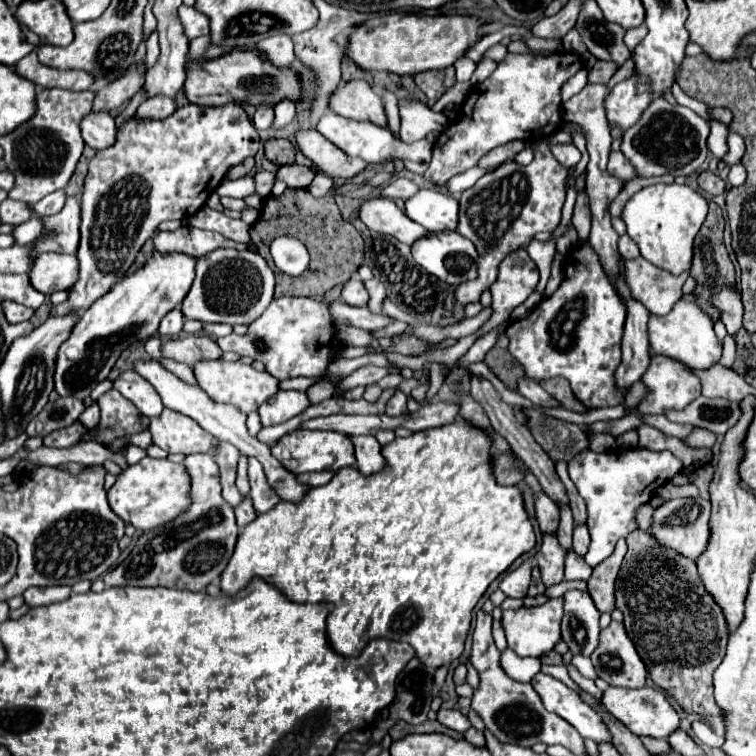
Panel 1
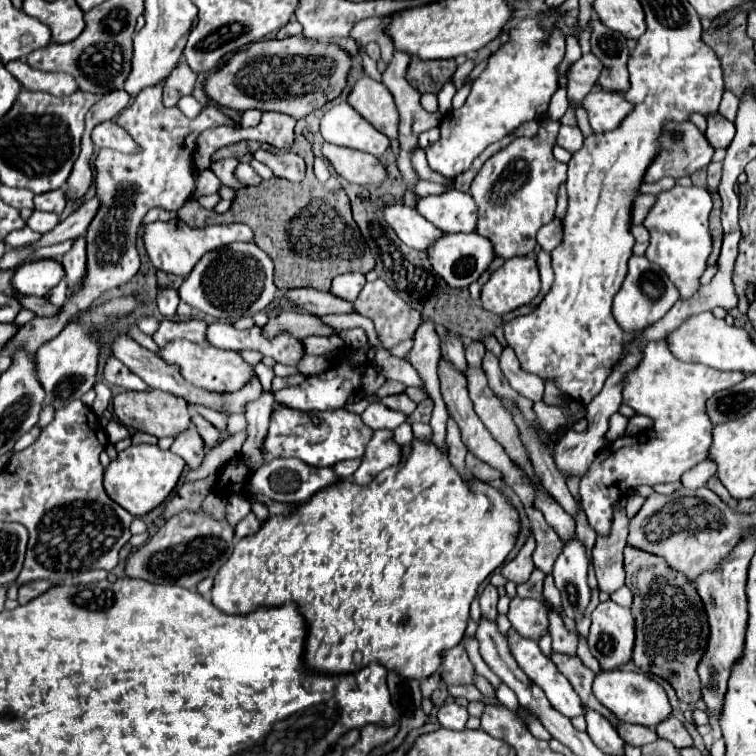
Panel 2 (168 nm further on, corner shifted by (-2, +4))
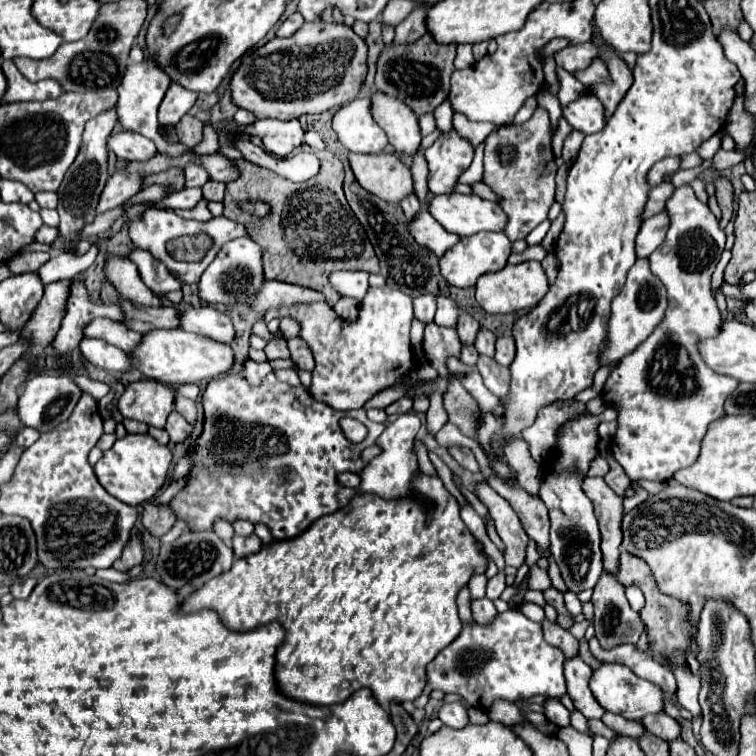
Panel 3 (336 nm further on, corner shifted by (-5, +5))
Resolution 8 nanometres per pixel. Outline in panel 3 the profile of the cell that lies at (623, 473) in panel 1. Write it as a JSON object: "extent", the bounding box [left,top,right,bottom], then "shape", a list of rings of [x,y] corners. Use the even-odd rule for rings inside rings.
{"extent":[603,186,739,482],"shape":[[[691,186],[675,188],[673,196],[667,200],[665,212],[671,220],[669,230],[667,230],[667,240],[663,248],[657,248],[649,256],[651,272],[659,276],[667,288],[669,306],[667,306],[665,320],[651,332],[647,342],[641,342],[637,350],[627,354],[627,358],[619,360],[617,368],[611,372],[603,388],[603,400],[619,412],[619,418],[617,418],[619,428],[611,444],[613,454],[631,480],[665,482],[673,478],[675,470],[691,466],[695,458],[699,458],[701,440],[707,432],[707,426],[725,414],[723,402],[739,384],[735,382],[735,378],[717,374],[709,366],[705,366],[705,362],[699,358],[699,352],[695,348],[695,342],[699,338],[715,336],[723,320],[719,314],[717,302],[711,294],[711,274],[725,248],[725,232],[719,228],[719,222],[715,214],[709,210],[709,206],[703,204],[695,196]]]}

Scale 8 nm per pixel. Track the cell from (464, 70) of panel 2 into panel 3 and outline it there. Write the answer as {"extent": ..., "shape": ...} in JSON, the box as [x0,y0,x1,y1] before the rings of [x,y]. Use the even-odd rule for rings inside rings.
{"extent":[434,99,453,134],"shape":[[[448,99],[435,109],[434,116],[437,128],[442,134],[449,132],[453,128],[453,111]]]}

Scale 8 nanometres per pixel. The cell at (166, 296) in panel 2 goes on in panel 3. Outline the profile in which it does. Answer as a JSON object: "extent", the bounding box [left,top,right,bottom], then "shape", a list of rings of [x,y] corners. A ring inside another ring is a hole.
{"extent":[131,248,181,296],"shape":[[[137,248],[131,252],[131,260],[137,264],[145,286],[149,290],[153,290],[157,296],[165,296],[167,292],[181,290],[179,280],[159,260],[155,260],[149,252],[143,252]]]}

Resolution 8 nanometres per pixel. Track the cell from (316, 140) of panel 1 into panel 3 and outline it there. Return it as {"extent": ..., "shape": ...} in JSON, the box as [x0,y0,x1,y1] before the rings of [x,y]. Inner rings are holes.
{"extent":[349,154,413,202],"shape":[[[349,154],[349,164],[365,190],[387,202],[399,202],[413,190],[409,168],[393,154]]]}

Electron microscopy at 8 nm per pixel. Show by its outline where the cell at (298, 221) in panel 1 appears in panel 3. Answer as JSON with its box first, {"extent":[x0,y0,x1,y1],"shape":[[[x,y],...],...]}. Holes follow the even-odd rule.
{"extent":[225,152,379,307],"shape":[[[315,152],[321,158],[321,170],[307,182],[293,184],[273,174],[267,168],[239,160],[241,178],[227,184],[225,192],[225,216],[229,220],[247,226],[247,234],[263,250],[263,268],[267,280],[279,280],[289,284],[307,286],[323,292],[327,304],[333,307],[341,298],[325,280],[337,270],[365,270],[369,274],[379,272],[379,260],[375,250],[355,214],[347,204],[343,192],[343,164],[331,152]],[[239,202],[265,202],[271,212],[265,218],[257,218],[239,208]]]}

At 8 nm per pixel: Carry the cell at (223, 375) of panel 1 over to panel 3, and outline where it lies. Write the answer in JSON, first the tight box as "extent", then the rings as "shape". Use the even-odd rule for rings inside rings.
{"extent":[131,330,235,386],"shape":[[[153,330],[143,336],[143,342],[131,354],[131,362],[133,368],[143,372],[147,378],[179,386],[229,374],[235,364],[235,354],[229,344],[221,344],[199,334],[191,334],[185,330]]]}

